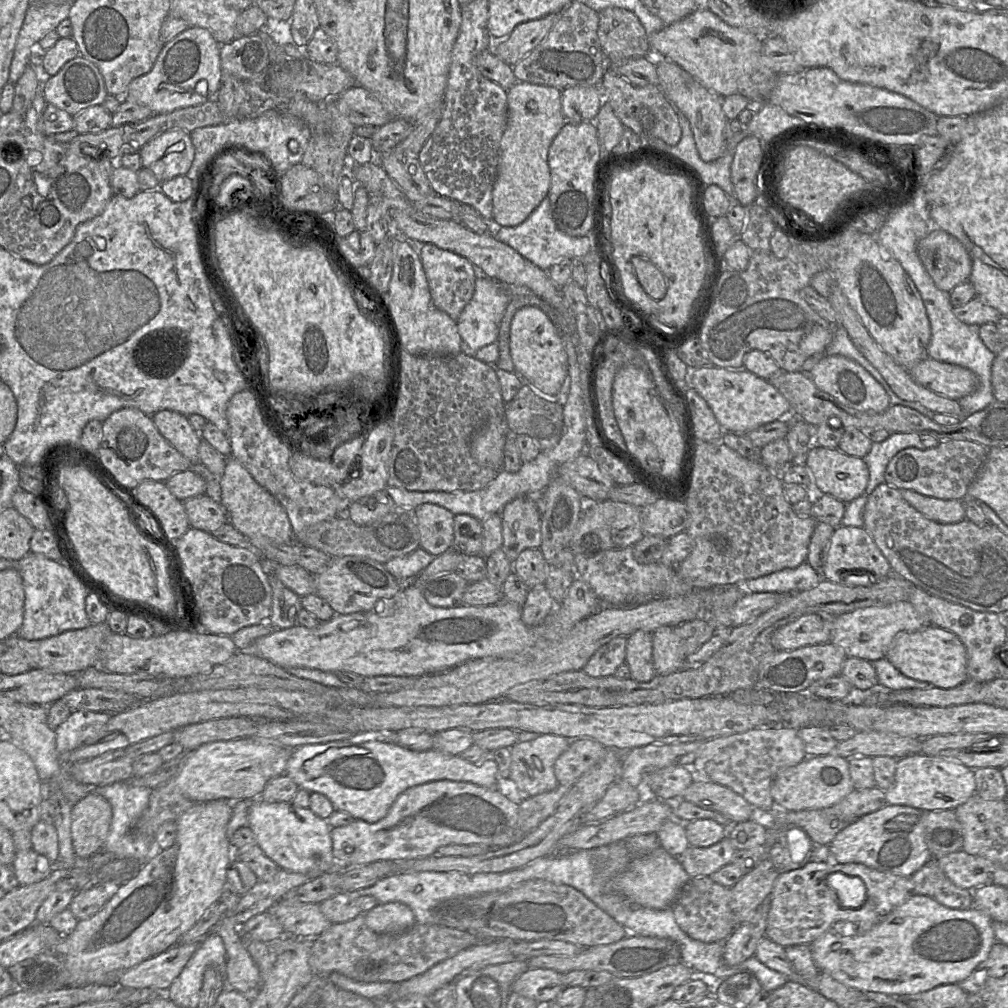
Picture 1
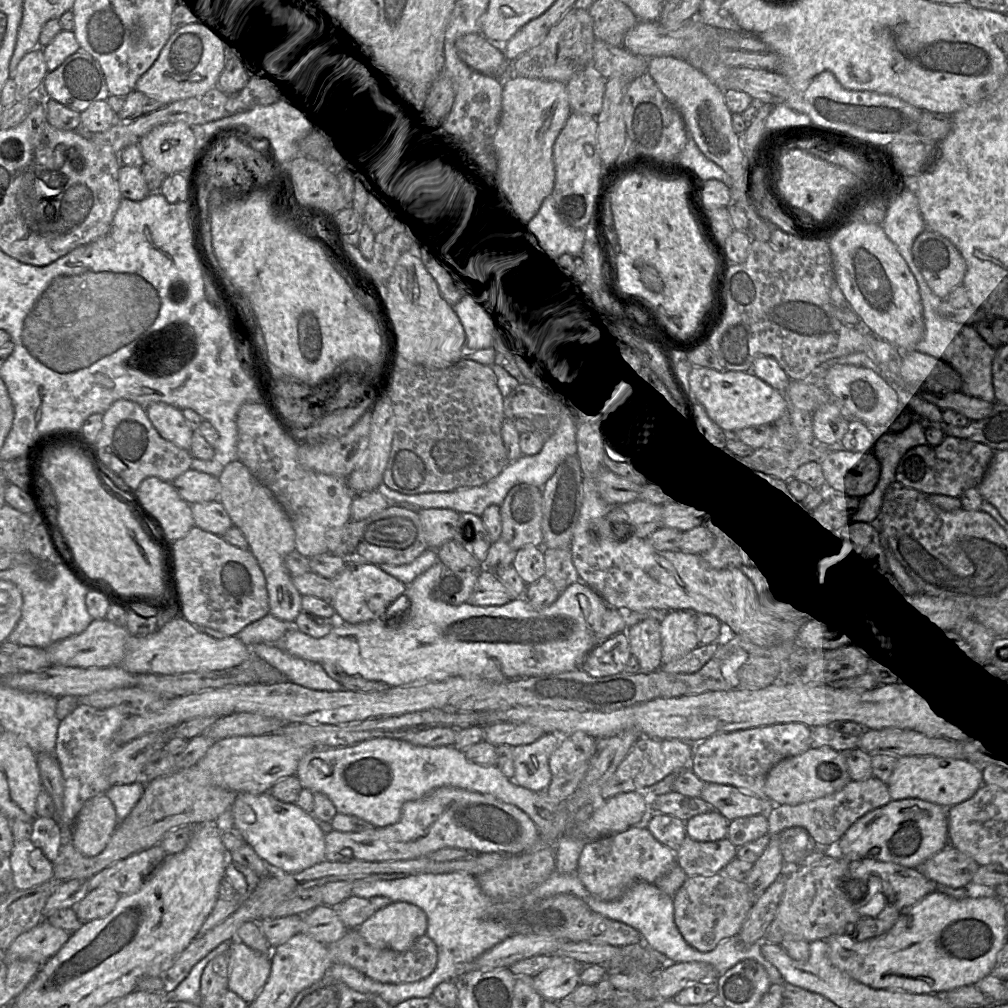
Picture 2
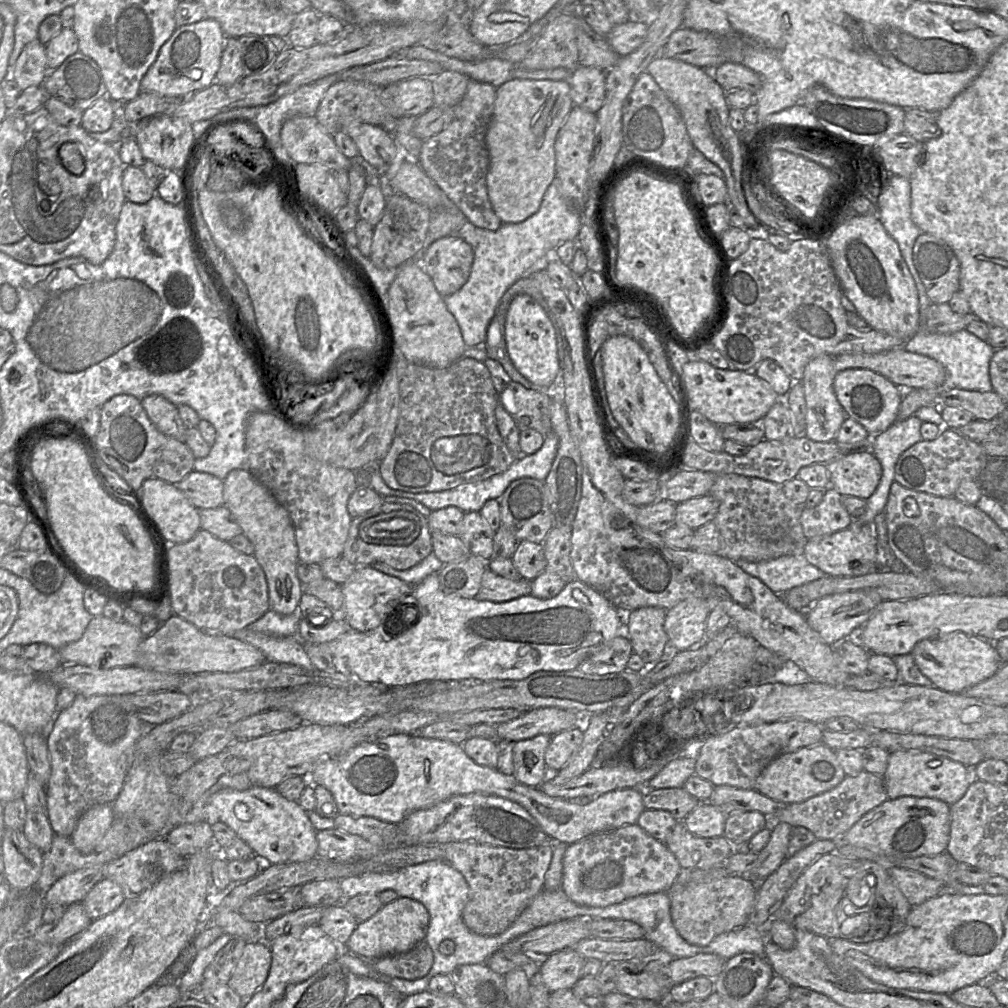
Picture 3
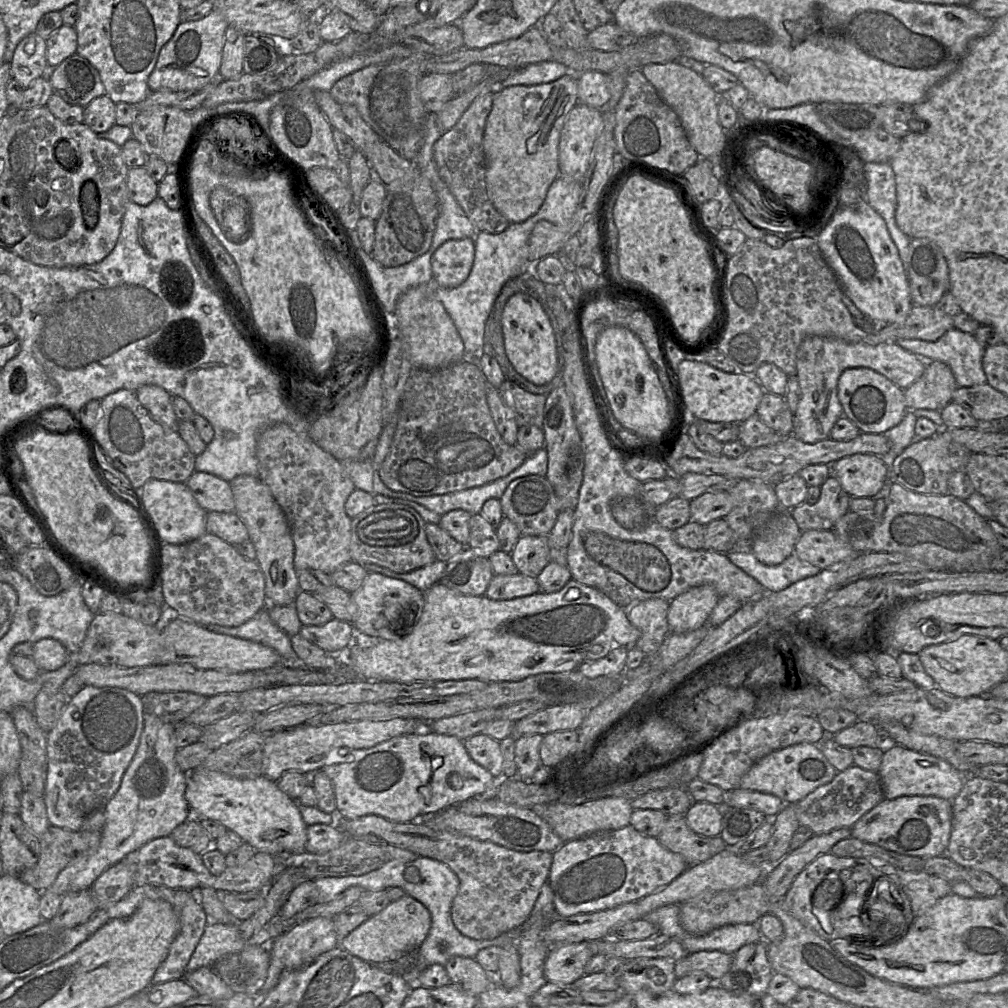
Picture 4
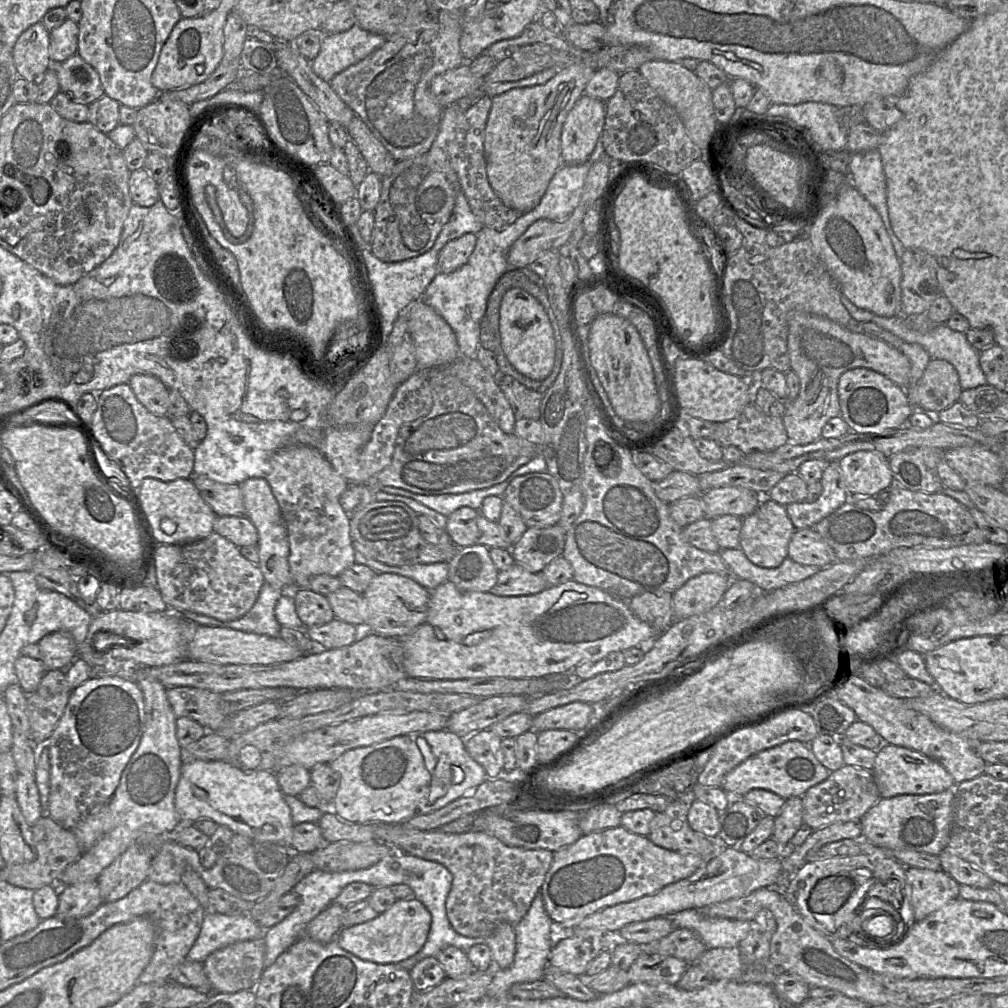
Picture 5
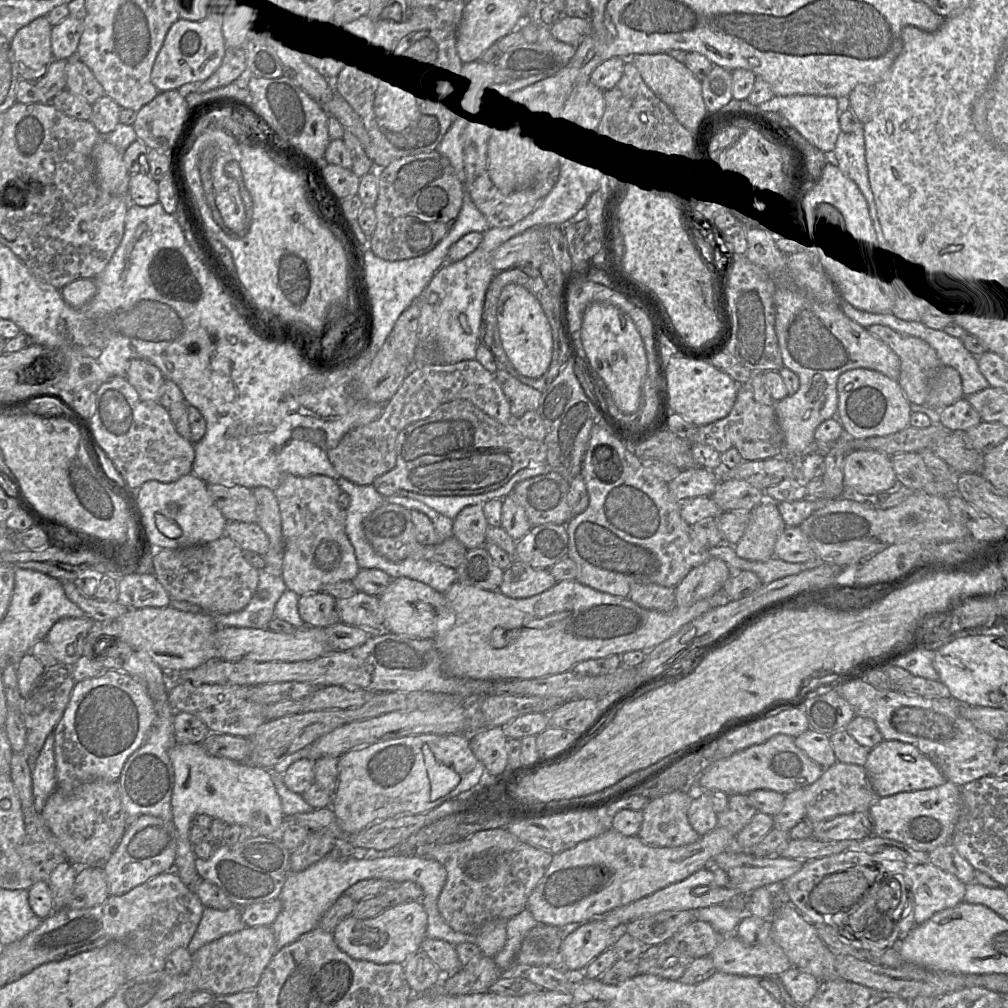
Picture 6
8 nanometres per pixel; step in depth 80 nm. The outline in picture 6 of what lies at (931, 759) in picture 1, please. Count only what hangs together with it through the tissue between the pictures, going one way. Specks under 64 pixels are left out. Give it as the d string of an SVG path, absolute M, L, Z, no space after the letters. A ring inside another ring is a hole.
M883 740L870 749L864 765L876 798L935 788L947 780L938 767L927 756L911 744L895 740Z

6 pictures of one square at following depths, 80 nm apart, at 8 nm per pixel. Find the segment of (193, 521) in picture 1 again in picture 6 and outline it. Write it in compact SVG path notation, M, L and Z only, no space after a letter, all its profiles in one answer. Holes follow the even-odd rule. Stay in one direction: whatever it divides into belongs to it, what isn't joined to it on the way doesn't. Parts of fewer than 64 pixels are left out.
M227 521L225 534L242 550L264 556L269 549L269 538L257 523Z

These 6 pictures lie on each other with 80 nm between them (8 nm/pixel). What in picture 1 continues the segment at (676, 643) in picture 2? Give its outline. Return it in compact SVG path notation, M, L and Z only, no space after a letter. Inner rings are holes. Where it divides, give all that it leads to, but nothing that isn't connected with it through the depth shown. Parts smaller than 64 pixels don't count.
M661 626L652 633L652 658L656 675L668 675L685 668L686 656L674 628Z

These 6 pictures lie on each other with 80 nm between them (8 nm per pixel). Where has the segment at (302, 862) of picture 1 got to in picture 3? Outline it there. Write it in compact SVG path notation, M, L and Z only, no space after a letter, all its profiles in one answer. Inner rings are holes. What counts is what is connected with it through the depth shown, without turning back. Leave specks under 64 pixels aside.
M251 785L246 790L224 788L211 796L204 809L208 824L224 823L243 840L263 863L305 862L317 856L317 830L307 812L284 798L276 788Z

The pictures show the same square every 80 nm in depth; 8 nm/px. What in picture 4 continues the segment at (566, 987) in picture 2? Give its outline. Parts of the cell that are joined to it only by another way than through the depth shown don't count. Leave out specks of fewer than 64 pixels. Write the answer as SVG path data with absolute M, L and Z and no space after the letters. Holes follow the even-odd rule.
M594 941L551 946L544 962L547 981L570 986L584 975L587 962L594 955Z

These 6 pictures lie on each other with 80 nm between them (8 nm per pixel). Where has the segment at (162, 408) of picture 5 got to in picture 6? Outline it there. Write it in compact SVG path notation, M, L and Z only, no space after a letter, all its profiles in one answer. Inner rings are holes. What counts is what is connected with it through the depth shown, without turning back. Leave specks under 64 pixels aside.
M133 359L126 379L142 400L159 402L160 389L166 379L155 365L142 359Z

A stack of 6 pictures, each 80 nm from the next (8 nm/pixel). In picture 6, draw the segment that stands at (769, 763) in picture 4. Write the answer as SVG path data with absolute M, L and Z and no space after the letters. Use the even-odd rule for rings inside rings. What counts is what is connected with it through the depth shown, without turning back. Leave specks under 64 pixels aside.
M778 734L762 744L712 762L699 776L698 784L704 790L718 790L728 796L749 795L755 790L770 790L786 795L797 789L808 788L822 776L823 771L824 768L796 746L794 738Z

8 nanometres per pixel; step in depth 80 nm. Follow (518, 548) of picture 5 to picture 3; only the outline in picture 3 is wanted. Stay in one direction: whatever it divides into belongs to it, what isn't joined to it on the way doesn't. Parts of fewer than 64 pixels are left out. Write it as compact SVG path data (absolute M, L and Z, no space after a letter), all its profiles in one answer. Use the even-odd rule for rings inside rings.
M520 541L510 558L521 578L532 581L546 569L543 543Z

